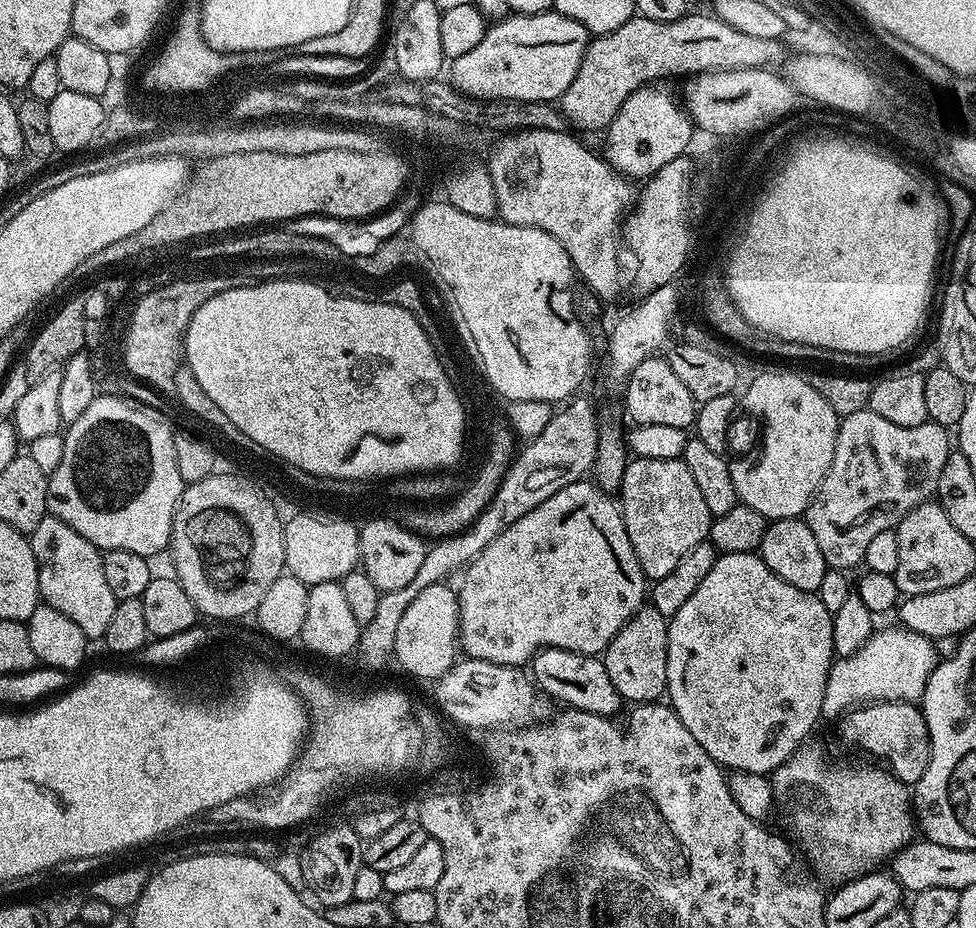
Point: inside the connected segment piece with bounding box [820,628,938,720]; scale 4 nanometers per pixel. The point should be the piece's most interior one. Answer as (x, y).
(884, 670)

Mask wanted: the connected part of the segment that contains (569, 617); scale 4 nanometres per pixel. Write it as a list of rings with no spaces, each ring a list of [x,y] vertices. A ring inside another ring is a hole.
[[[585,478],[576,480],[570,486],[558,490],[558,494],[550,494],[546,502],[534,506],[530,514],[518,518],[514,526],[502,530],[482,554],[468,565],[463,573],[464,585],[459,585],[458,599],[460,601],[460,642],[459,647],[464,648],[469,657],[473,660],[485,660],[495,664],[514,664],[524,666],[531,661],[532,657],[542,648],[561,648],[577,652],[583,656],[600,656],[610,646],[610,642],[620,630],[622,630],[628,619],[632,617],[638,609],[645,607],[646,593],[650,584],[644,575],[642,566],[634,554],[634,546],[626,534],[624,517],[620,515],[620,505],[609,493],[597,488],[591,479]]]

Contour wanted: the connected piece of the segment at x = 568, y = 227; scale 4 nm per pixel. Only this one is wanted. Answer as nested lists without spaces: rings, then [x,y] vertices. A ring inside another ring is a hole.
[[[526,129],[524,131],[513,131],[507,133],[507,135],[505,135],[503,138],[496,140],[494,147],[491,149],[490,155],[487,157],[487,159],[489,160],[486,160],[486,167],[494,184],[494,194],[496,195],[496,211],[498,213],[499,219],[503,220],[506,224],[513,224],[514,226],[526,226],[527,228],[537,228],[538,230],[542,230],[546,234],[553,236],[555,240],[557,240],[557,242],[561,244],[562,247],[564,247],[568,257],[572,259],[572,267],[574,269],[575,275],[577,277],[584,276],[585,282],[588,283],[587,291],[591,293],[591,295],[595,296],[597,301],[600,302],[604,302],[604,300],[616,300],[620,296],[620,260],[618,257],[616,257],[616,240],[618,244],[618,237],[622,232],[622,221],[625,219],[625,217],[627,217],[630,209],[634,204],[634,188],[632,192],[632,187],[634,187],[634,184],[633,181],[629,179],[629,177],[626,177],[620,172],[616,171],[616,169],[608,163],[607,159],[605,159],[603,155],[595,156],[596,152],[593,151],[593,149],[589,147],[583,139],[578,138],[578,140],[575,140],[575,138],[571,136],[571,134],[573,135],[573,133],[568,130],[565,132],[555,132],[554,130],[550,129]]]

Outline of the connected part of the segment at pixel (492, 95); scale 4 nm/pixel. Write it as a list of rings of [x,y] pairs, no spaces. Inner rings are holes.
[[[549,10],[529,16],[509,14],[485,30],[482,42],[478,42],[474,50],[462,54],[462,58],[451,61],[450,80],[458,92],[483,102],[500,99],[556,102],[570,86],[570,82],[574,82],[589,43],[590,34],[586,26],[582,26],[582,22],[574,18],[562,15],[561,12]]]

